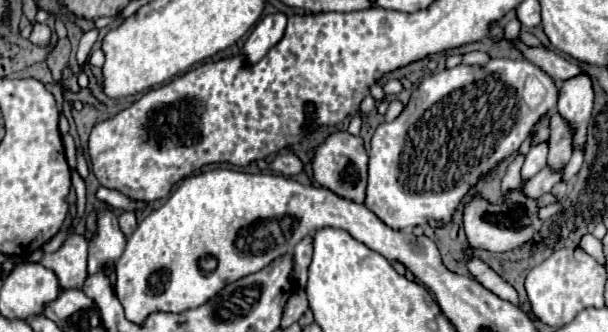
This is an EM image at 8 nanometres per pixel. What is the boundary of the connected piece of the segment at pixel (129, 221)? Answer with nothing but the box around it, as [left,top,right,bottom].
[118,212,136,238]

